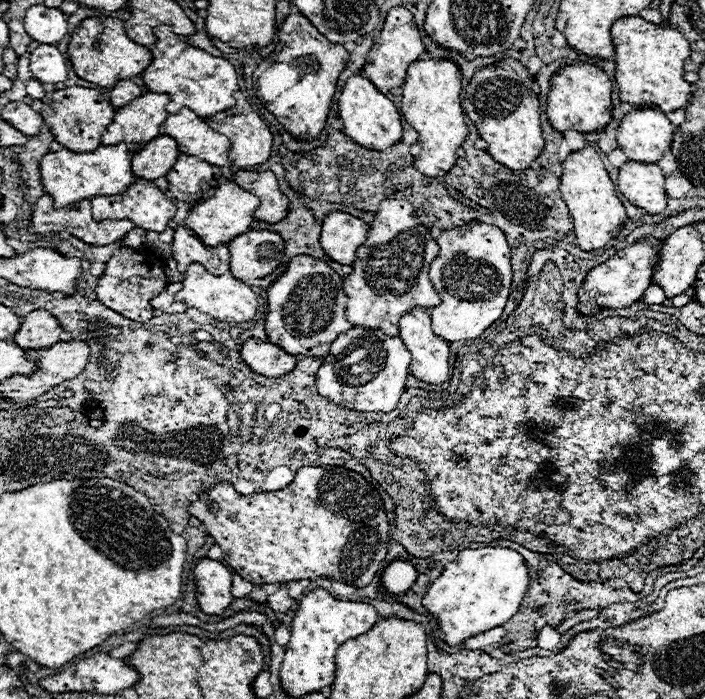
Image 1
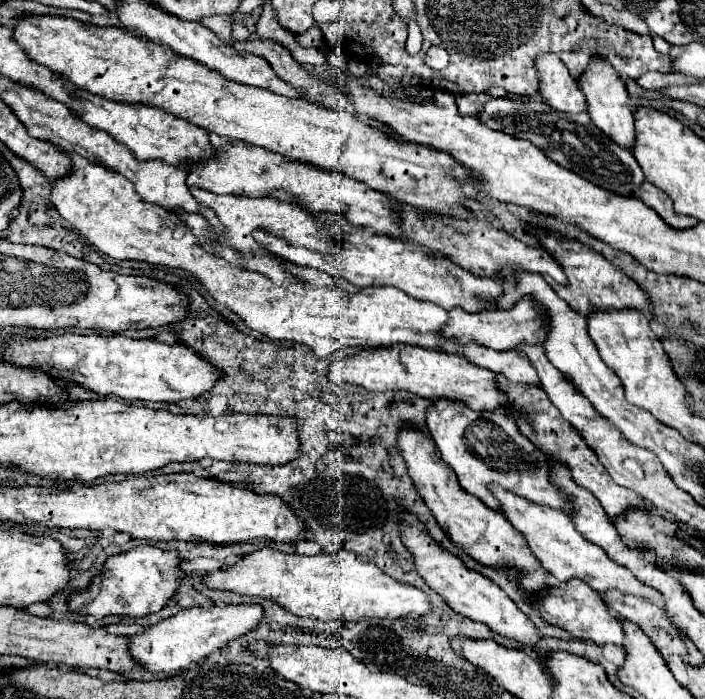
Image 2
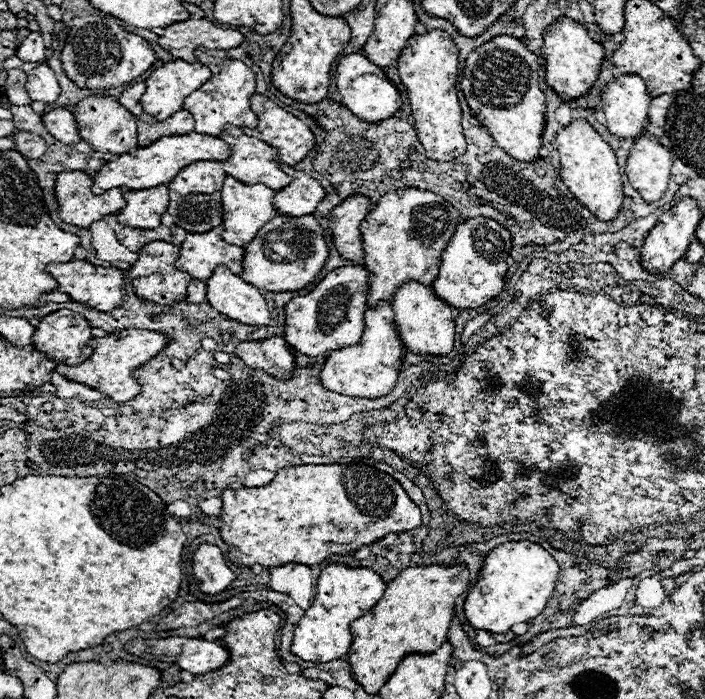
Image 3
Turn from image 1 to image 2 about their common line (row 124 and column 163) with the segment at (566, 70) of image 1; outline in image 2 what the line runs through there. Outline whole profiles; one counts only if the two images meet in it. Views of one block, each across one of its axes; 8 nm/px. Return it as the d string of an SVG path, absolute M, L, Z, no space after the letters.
M138 546L124 554L110 556L86 590L70 594L68 606L72 612L90 614L98 620L110 614L128 618L154 614L168 604L168 600L174 596L178 588L178 578L184 574L178 568L178 564L178 552L164 552L154 546Z

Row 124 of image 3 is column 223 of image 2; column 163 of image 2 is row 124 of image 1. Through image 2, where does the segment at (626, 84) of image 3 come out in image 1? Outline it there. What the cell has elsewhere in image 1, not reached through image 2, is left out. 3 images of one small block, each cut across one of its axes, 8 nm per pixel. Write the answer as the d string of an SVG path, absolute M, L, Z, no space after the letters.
M642 108L626 114L618 128L618 148L636 162L654 164L670 148L674 126L664 112Z

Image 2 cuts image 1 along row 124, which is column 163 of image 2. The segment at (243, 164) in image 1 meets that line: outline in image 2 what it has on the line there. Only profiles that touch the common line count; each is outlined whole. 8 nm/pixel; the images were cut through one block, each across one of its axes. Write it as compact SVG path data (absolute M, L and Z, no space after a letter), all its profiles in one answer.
M70 154L74 172L66 180L56 180L52 186L50 202L56 206L62 218L74 224L100 252L116 260L138 260L148 264L166 266L172 270L184 270L198 278L204 290L214 296L218 304L238 314L250 330L256 330L268 338L300 342L318 358L326 358L338 348L360 346L380 348L394 344L414 344L422 348L440 348L444 352L462 354L478 366L486 366L496 374L504 374L508 380L540 384L538 374L526 356L506 350L490 350L478 344L462 346L458 342L440 338L440 328L448 320L448 312L436 304L414 300L390 286L352 288L344 280L334 280L314 268L302 268L283 260L285 268L296 280L274 284L268 276L240 268L226 262L214 252L208 252L192 234L192 230L172 212L154 208L140 200L134 184L124 176L92 164L82 156Z

